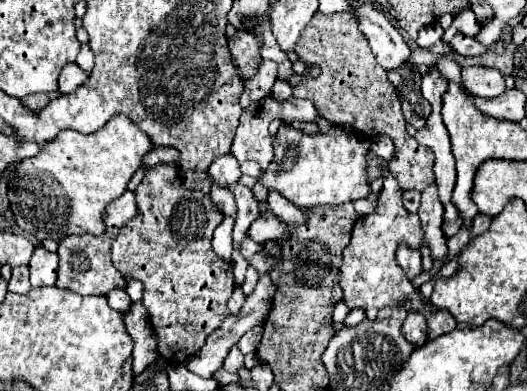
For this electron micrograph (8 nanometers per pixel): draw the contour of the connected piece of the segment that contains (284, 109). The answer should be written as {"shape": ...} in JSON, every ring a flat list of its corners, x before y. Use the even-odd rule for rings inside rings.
{"shape":[[272,96,264,98,264,102,256,102,256,106,248,106,248,110,242,112,240,124,236,128,236,136,232,142,232,156,238,158,238,162,244,160,254,160,260,164,262,170,268,168,272,162,272,136,268,134,268,126,272,120,304,120,304,122,314,122,318,116,316,106,308,100,298,100,298,98,288,98,288,100,276,100]]}

